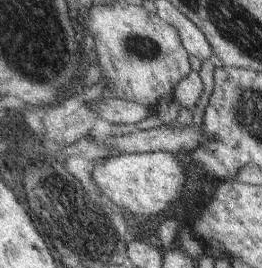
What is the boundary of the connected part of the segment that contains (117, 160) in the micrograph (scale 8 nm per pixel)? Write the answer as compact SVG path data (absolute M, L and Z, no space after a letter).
M168 151L147 153L120 153L104 158L104 162L92 172L96 186L110 196L110 200L124 212L152 216L170 208L182 199L186 174L181 165L180 155Z

